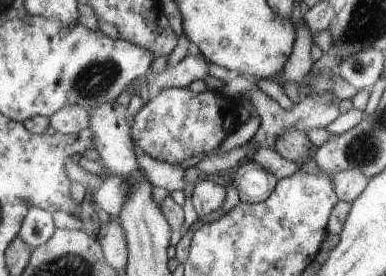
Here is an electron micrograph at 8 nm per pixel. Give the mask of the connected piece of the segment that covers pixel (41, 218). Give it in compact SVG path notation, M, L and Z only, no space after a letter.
M32 206L22 221L18 236L35 249L48 242L56 229L50 211Z

